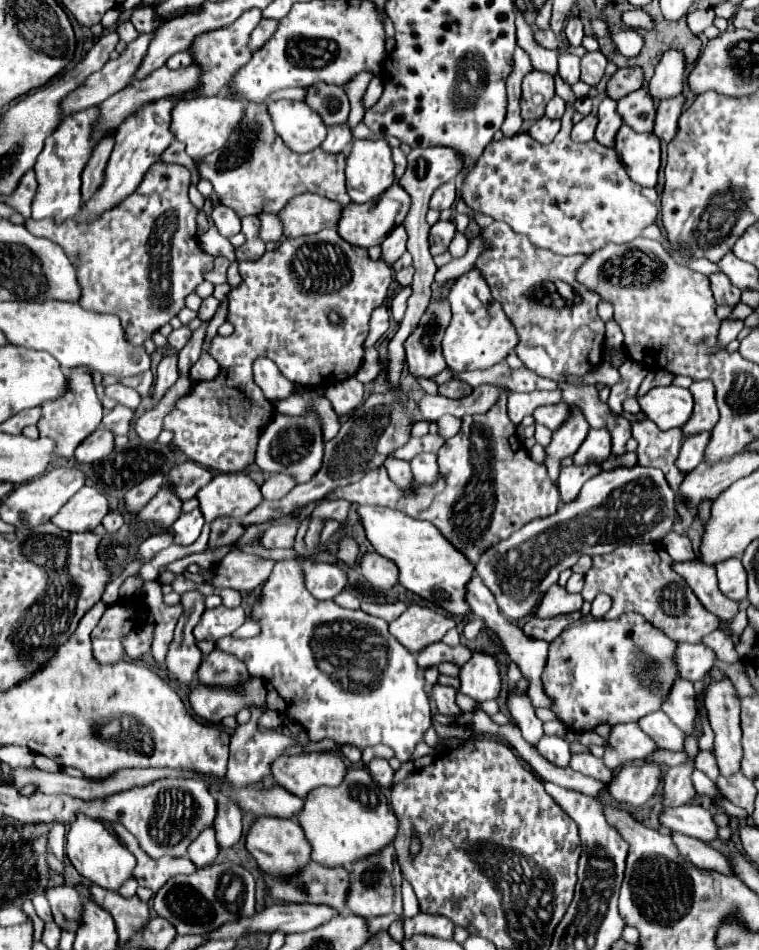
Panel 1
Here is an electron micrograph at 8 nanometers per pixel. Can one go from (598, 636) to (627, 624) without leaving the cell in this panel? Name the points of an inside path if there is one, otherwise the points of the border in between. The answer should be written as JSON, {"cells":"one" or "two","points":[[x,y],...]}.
{"cells":"one","points":[[612,627]]}

